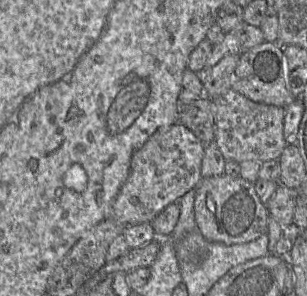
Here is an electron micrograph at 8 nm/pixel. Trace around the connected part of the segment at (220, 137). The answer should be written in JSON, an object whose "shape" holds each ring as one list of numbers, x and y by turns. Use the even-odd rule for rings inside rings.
{"shape":[[232,88,210,99,214,119,214,141,226,161,262,163,280,158,287,145,283,133,285,108,251,101]]}

